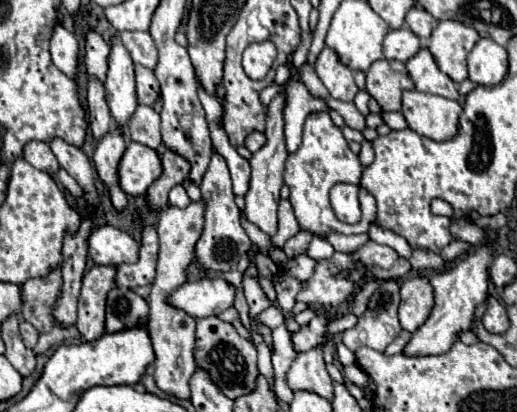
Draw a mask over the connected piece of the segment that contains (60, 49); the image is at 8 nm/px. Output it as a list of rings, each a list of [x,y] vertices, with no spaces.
[[[60,24],[54,30],[52,36],[52,60],[54,64],[72,80],[76,80],[78,76],[78,40],[74,38],[74,34],[70,34],[66,28],[62,28]]]

